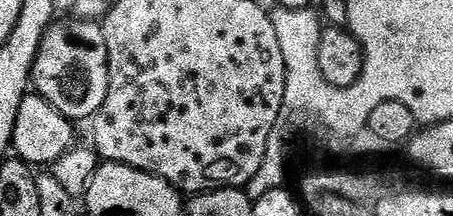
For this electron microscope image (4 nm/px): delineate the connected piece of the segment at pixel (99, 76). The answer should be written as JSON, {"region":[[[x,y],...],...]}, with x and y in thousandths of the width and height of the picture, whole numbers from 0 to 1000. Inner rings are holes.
{"region":[[[152,83],[146,111],[119,106],[104,139],[86,241],[77,269],[68,407],[130,528],[163,565],[194,560],[227,491],[241,394],[241,292],[236,287],[236,194],[212,93]]]}

